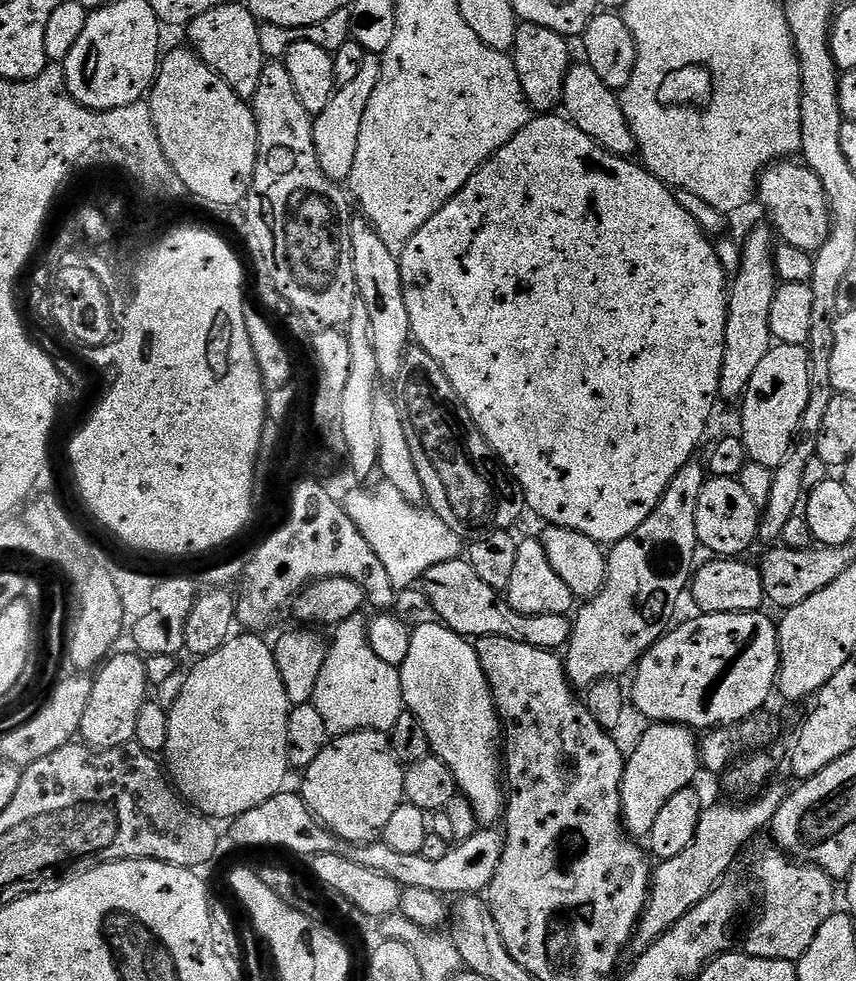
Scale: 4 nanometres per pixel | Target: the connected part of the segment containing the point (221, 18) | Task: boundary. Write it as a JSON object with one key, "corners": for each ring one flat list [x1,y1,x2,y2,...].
{"corners":[[225,2,194,18,186,28,187,43,243,100,251,101,252,95,258,90,266,58,262,54,262,42,258,42,260,24,252,9,240,4]]}

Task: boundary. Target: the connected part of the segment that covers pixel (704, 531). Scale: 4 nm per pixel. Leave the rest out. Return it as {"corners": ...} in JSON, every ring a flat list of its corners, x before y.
{"corners":[[712,476,711,478,705,479,704,485,702,486,702,494,698,494,698,514,694,514,694,526,696,527,696,539,701,549,709,548,712,551,711,555,716,558,740,558,745,555,744,551,751,546,752,543,757,543,760,535,760,518,762,515,762,508,755,504,750,494,747,493,742,482,739,478,731,476,730,478,722,478,721,476]]}

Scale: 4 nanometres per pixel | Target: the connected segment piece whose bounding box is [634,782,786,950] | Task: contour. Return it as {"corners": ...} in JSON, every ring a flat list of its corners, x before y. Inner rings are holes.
{"corners":[[769,783,758,798,747,802,709,803,700,815,698,830,694,830,694,842,690,842,690,846,686,846,686,850,682,850,682,854,678,854,678,858,661,860,655,865,652,873,652,889,648,892,648,901,634,933,634,944,637,944,637,949,643,950,651,946,657,938,666,934,666,930,673,928,690,909,698,906,698,902,702,902,702,898,709,896,723,881,720,879,731,870,732,863,735,862,736,855,743,850,744,844,750,843,763,828,765,831,771,825,774,814,778,814,778,806,782,806,786,795,786,788,776,783]]}

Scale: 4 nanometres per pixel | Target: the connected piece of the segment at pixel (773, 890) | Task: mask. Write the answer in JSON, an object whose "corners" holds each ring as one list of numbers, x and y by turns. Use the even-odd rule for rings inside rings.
{"corners":[[769,846,764,853,756,860,752,872,760,879,760,896,764,901,760,904,760,917,752,924,752,929,748,932,742,944,742,951,754,958,770,958,771,960,797,961,810,950,810,942,818,935,818,929,822,927,822,922,830,918,833,912,837,911,836,888,831,876,817,868,814,864,806,864,784,855,775,847]]}

